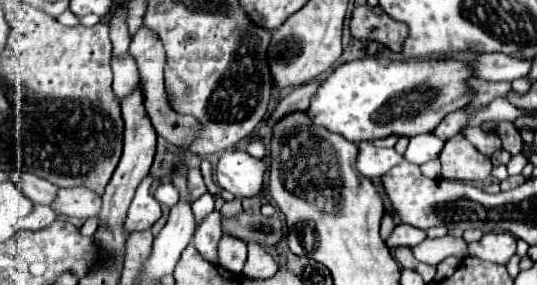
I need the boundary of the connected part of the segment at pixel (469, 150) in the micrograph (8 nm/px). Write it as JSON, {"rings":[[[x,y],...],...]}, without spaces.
{"rings":[[[461,133],[451,137],[441,155],[443,171],[441,175],[445,179],[457,179],[457,181],[483,181],[491,175],[491,159],[479,153]]]}

